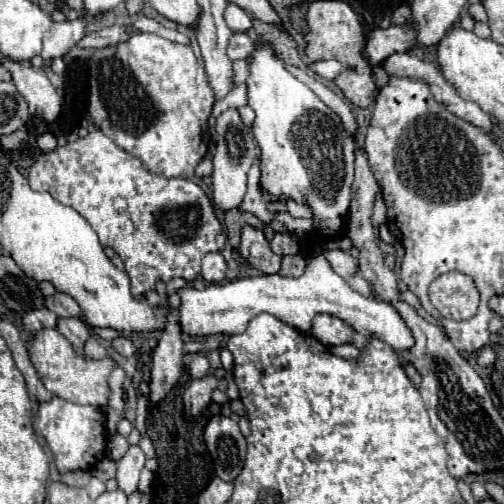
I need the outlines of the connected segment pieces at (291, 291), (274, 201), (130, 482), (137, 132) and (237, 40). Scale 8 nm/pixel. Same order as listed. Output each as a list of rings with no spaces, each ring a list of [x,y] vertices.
[[[341,236],[339,240],[333,238],[333,240],[317,244],[317,248],[307,256],[307,268],[303,276],[299,278],[283,278],[283,276],[271,274],[271,276],[243,278],[235,282],[225,282],[225,284],[211,284],[205,290],[195,290],[193,286],[179,290],[181,330],[189,336],[241,334],[245,332],[251,318],[259,316],[261,312],[267,312],[301,332],[309,332],[315,314],[331,314],[331,316],[345,320],[349,326],[355,328],[355,332],[369,336],[369,338],[379,338],[395,350],[411,348],[413,336],[391,304],[361,296],[359,292],[351,290],[349,284],[339,274],[331,270],[325,258],[325,250],[337,250],[337,248],[347,250],[347,254],[357,258],[359,250],[353,246],[349,236]]]
[[[259,186],[259,190],[261,190],[263,198],[265,198],[265,204],[267,204],[269,212],[287,212],[287,206],[285,206],[285,202],[281,198],[273,196],[271,192],[265,192],[265,188],[261,188],[261,186]]]
[[[129,446],[127,454],[117,462],[117,482],[119,488],[125,494],[131,494],[133,490],[137,490],[137,482],[139,482],[139,474],[145,466],[145,454],[139,446]]]
[[[141,32],[123,44],[95,50],[91,58],[89,114],[95,126],[119,148],[137,156],[149,172],[167,178],[193,178],[209,146],[207,120],[215,100],[213,92],[209,92],[209,80],[205,80],[205,68],[195,58],[200,54],[198,42],[194,37],[189,39],[190,44],[181,44],[153,32]]]
[[[237,32],[229,38],[229,48],[227,48],[227,56],[231,60],[245,60],[249,56],[249,52],[253,50],[253,40],[243,34],[243,32]]]

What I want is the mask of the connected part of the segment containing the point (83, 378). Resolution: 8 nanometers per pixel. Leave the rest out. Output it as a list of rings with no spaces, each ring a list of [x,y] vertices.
[[[37,330],[29,334],[29,358],[31,364],[35,366],[43,386],[69,402],[75,404],[93,404],[99,408],[107,406],[107,398],[109,398],[109,372],[117,366],[111,358],[103,358],[103,360],[83,360],[77,356],[77,352],[73,350],[71,342],[61,336],[57,330]]]

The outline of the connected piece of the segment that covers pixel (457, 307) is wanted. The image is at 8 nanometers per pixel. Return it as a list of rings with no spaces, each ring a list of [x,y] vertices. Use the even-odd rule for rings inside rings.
[[[449,272],[439,276],[431,284],[429,296],[433,306],[441,312],[441,316],[453,320],[471,318],[477,312],[479,304],[479,292],[473,280],[459,272]]]

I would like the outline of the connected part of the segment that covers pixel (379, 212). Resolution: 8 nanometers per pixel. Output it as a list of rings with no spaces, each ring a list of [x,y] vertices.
[[[377,196],[377,200],[375,200],[371,222],[373,222],[373,226],[379,226],[379,224],[385,222],[385,204],[383,204],[383,198],[381,196]]]

